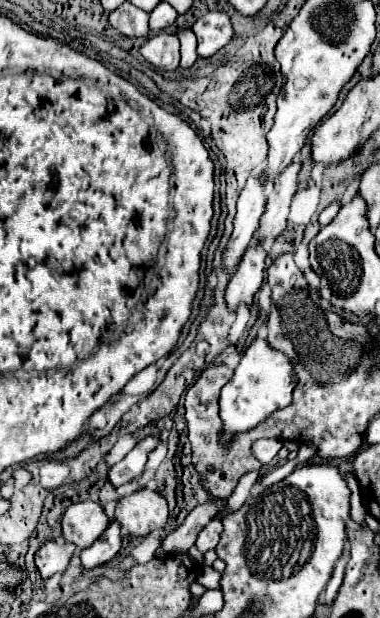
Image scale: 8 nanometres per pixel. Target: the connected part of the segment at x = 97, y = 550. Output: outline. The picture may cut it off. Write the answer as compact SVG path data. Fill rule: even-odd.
M113 521L91 547L87 547L85 551L79 553L79 559L81 559L83 567L93 569L93 567L99 567L99 565L105 565L107 561L111 561L119 549L121 549L119 523Z

